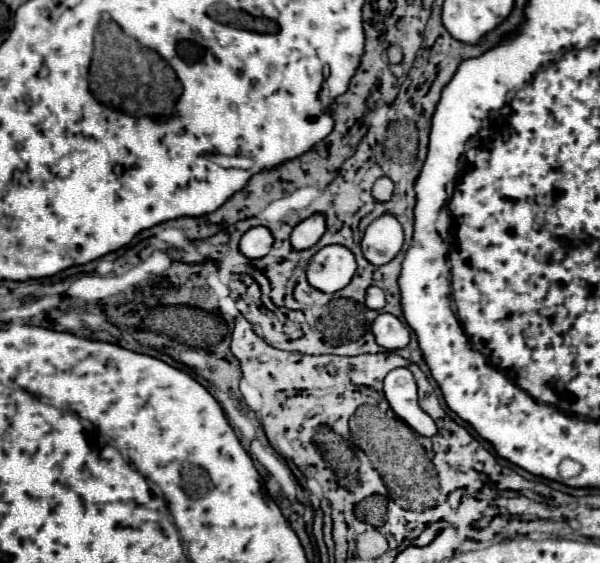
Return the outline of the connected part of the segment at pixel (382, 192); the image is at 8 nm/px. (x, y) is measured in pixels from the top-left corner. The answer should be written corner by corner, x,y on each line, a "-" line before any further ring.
387,177
377,179
375,185
373,185
373,197
375,197
375,201
385,203
385,201
391,199
391,195
393,195
393,181
387,179

